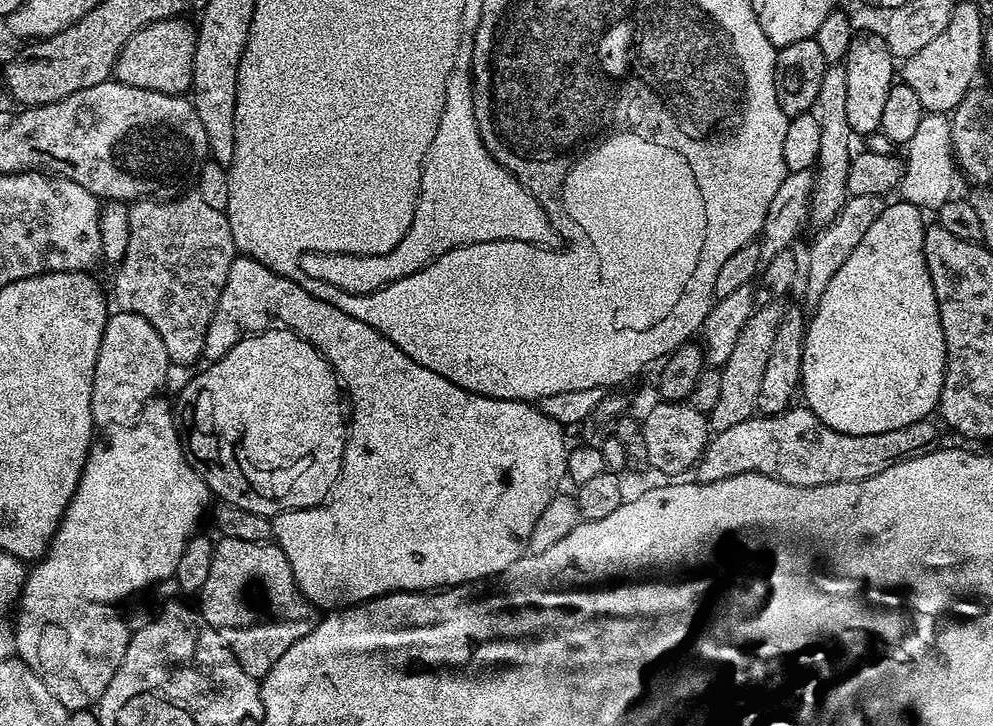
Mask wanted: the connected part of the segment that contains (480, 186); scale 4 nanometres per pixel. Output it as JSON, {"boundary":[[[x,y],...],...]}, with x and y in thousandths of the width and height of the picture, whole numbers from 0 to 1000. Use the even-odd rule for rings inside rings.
{"boundary":[[[469,149],[475,154],[471,160],[471,190],[455,190],[455,201],[434,201],[434,213],[427,225],[427,266],[421,267],[422,285],[417,296],[417,306],[409,317],[405,333],[401,333],[399,347],[393,353],[384,353],[376,357],[362,357],[353,353],[310,353],[304,362],[301,373],[312,377],[312,383],[320,383],[320,388],[332,388],[332,394],[340,394],[340,399],[368,408],[380,402],[383,397],[399,384],[409,383],[425,372],[435,358],[441,357],[458,342],[468,340],[470,336],[502,333],[503,331],[517,331],[530,333],[543,342],[563,343],[566,326],[554,306],[550,289],[521,251],[516,238],[511,237],[499,219],[489,207],[479,175],[479,163],[476,149]]]}

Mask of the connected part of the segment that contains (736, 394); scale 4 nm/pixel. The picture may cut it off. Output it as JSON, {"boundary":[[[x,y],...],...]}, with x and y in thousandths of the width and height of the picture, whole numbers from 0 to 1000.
{"boundary":[[[785,416],[761,421],[744,456],[735,493],[732,493],[724,508],[727,532],[722,558],[712,569],[713,588],[718,596],[753,579],[762,566],[761,550],[763,536],[767,532],[767,514],[771,510],[771,497],[775,494],[775,481],[778,479],[779,466],[783,461],[783,444],[788,444],[790,427],[791,420]]]}

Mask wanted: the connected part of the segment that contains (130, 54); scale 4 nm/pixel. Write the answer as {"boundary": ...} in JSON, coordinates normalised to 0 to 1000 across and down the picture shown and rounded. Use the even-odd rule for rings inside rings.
{"boundary":[[[182,25],[160,28],[148,33],[123,63],[115,90],[116,109],[127,118],[139,118],[143,124],[159,124],[172,132],[186,131],[193,118],[193,92],[197,67],[197,39]]]}

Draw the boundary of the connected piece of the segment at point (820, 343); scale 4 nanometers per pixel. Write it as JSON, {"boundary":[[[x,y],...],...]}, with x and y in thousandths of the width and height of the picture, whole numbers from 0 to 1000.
{"boundary":[[[895,280],[890,285],[888,295],[884,295],[880,311],[876,311],[876,317],[872,317],[868,333],[864,333],[864,339],[860,339],[856,355],[852,355],[852,361],[848,361],[844,377],[840,377],[840,383],[836,383],[836,394],[832,394],[832,399],[828,399],[826,415],[820,420],[819,430],[822,431],[819,435],[817,431],[810,453],[810,481],[808,482],[808,504],[804,530],[805,539],[810,539],[809,555],[829,584],[848,598],[860,598],[861,601],[864,598],[892,598],[892,592],[904,592],[908,587],[916,587],[916,581],[936,577],[940,572],[938,567],[944,566],[949,543],[955,483],[949,460],[949,444],[941,394],[937,388],[937,377],[931,354],[932,293],[918,281],[903,280]]]}

